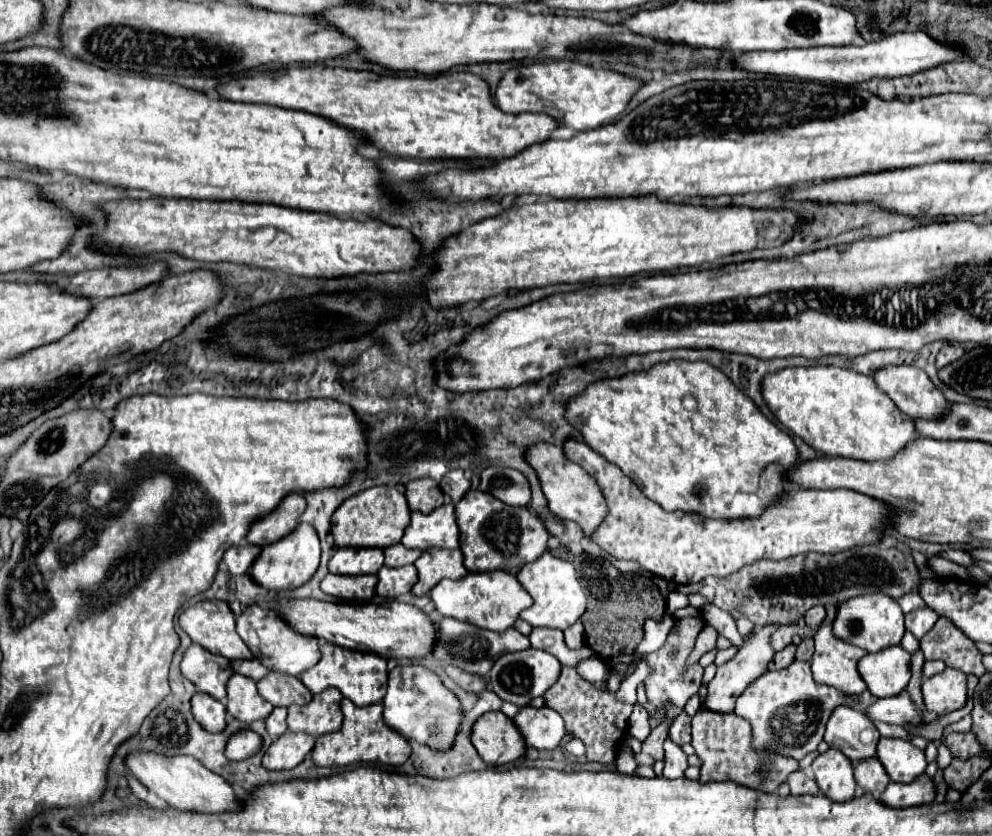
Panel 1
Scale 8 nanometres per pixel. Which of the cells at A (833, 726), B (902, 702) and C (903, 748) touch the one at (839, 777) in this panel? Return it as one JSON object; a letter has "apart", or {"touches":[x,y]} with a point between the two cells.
{"A":{"touches":[843,754]},"B":"apart","C":"apart"}

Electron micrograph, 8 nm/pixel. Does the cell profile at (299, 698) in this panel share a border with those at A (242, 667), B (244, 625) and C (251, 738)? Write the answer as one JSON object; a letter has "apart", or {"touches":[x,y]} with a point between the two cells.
{"A":{"touches":[263,677]},"B":{"touches":[284,673]},"C":"apart"}

